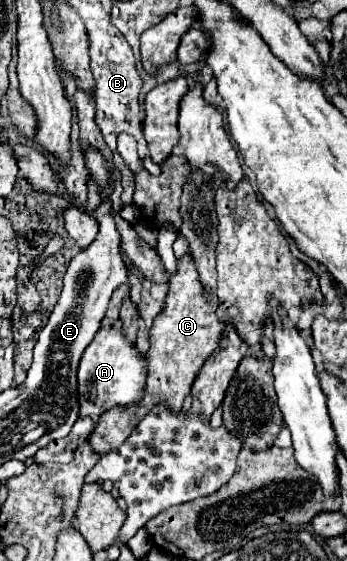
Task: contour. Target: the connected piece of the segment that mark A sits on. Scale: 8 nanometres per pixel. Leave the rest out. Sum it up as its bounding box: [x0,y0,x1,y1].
[78,323,148,419]

